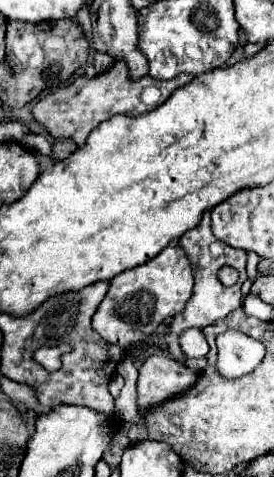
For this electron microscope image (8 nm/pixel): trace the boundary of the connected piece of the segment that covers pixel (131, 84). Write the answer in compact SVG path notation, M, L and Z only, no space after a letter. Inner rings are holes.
M118 59L108 71L104 71L104 73L92 77L92 79L86 77L86 75L80 75L80 77L76 77L74 83L68 85L66 89L60 89L60 91L56 91L56 93L50 93L50 95L42 97L42 99L34 105L32 115L34 115L34 119L36 119L38 123L42 123L42 125L50 131L50 135L52 135L54 139L72 137L74 143L76 143L78 147L82 147L82 145L86 143L86 137L90 135L90 131L92 131L98 123L110 119L112 115L118 115L118 113L140 115L140 113L144 113L144 111L150 111L150 109L158 107L160 103L164 103L178 87L184 87L186 83L190 83L190 81L194 79L194 75L186 75L186 73L182 73L182 75L170 79L170 81L156 81L156 79L152 79L152 77L148 77L148 75L146 75L146 77L140 77L140 79L132 79L128 71L130 71L128 65L126 65L122 59ZM148 85L156 85L156 87L162 91L160 101L158 101L156 105L144 105L144 103L142 103L142 89L148 87Z

